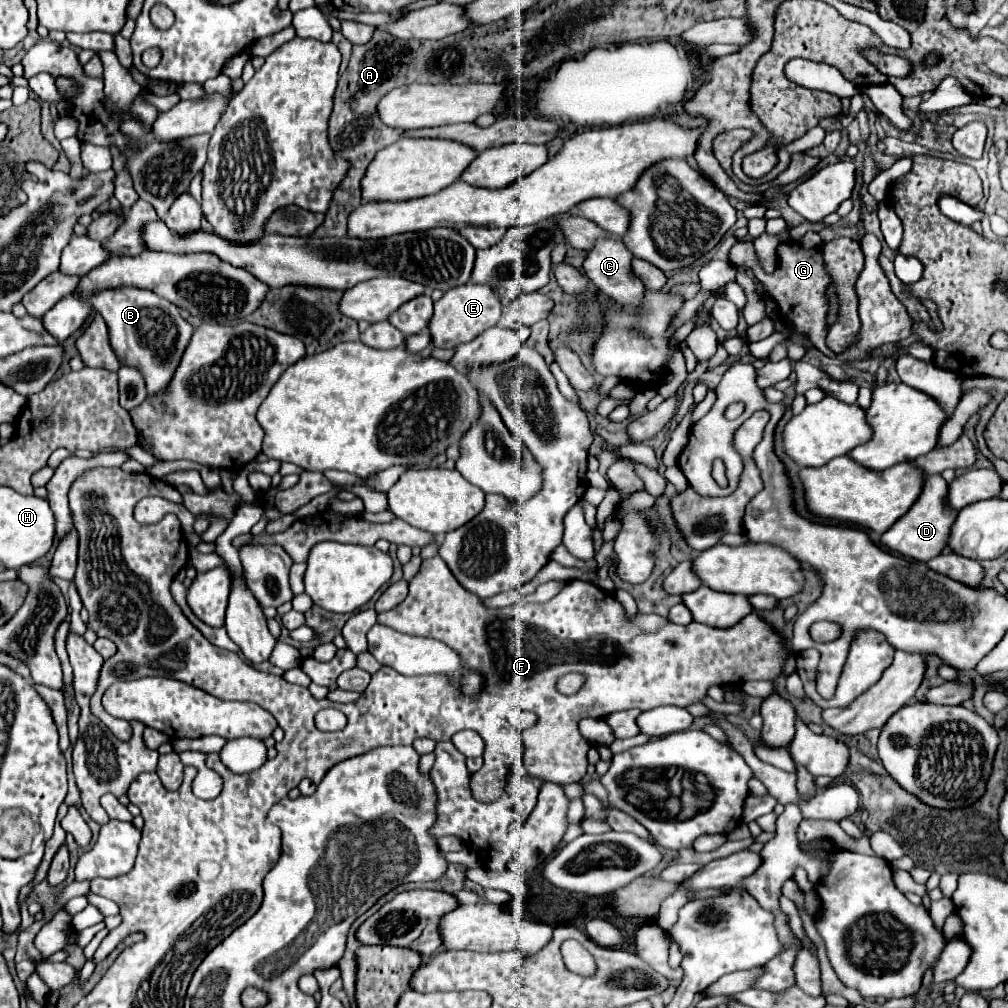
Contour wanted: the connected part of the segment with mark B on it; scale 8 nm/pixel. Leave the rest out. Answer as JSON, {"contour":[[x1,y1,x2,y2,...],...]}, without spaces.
{"contour":[[134,287,94,291,90,295,90,301,94,311,98,311,108,325,110,345,116,351,120,363,144,369,148,393,164,389,164,385,172,379,172,373,180,363,180,357,194,331,194,327,180,317,178,307,148,289,134,291]]}

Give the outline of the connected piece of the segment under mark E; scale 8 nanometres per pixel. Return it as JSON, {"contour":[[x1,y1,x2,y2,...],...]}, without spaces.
{"contour":[[466,283,460,287,454,287,442,295,440,301,434,303,434,317,430,325,432,333,432,345,442,349,452,349,462,343,472,341,482,331,494,327,502,315,502,303,500,297,488,287,488,285,476,285]]}

